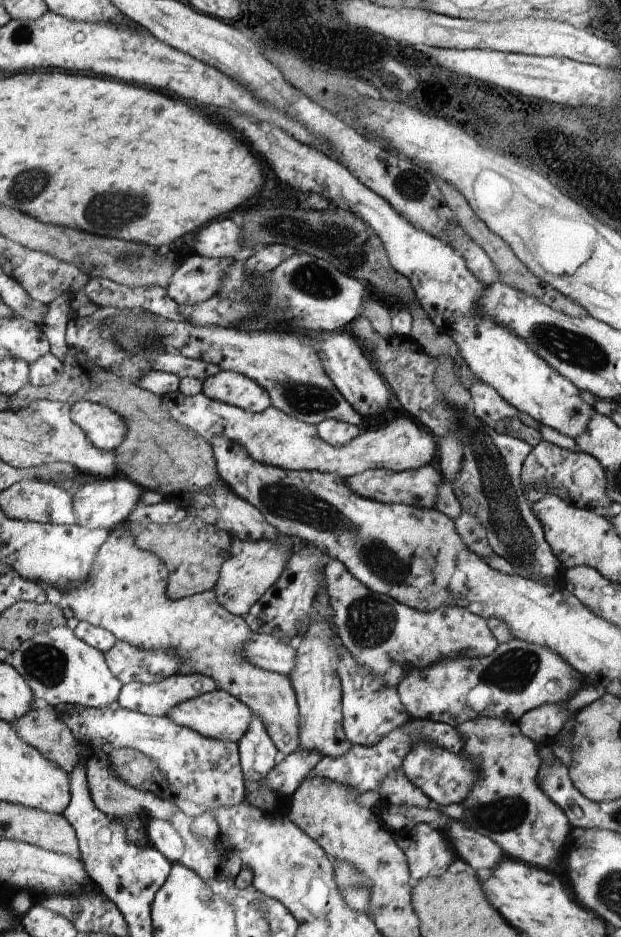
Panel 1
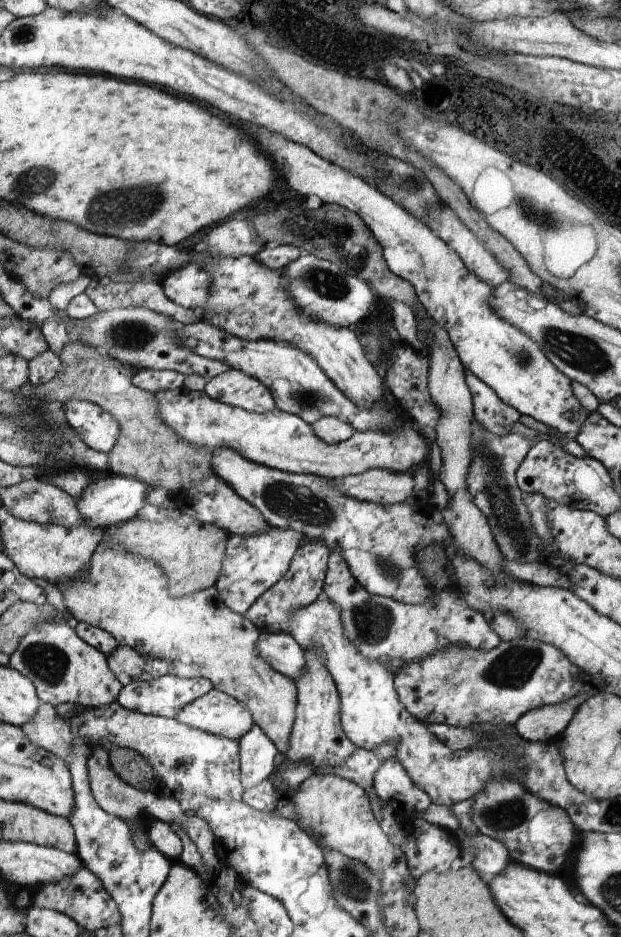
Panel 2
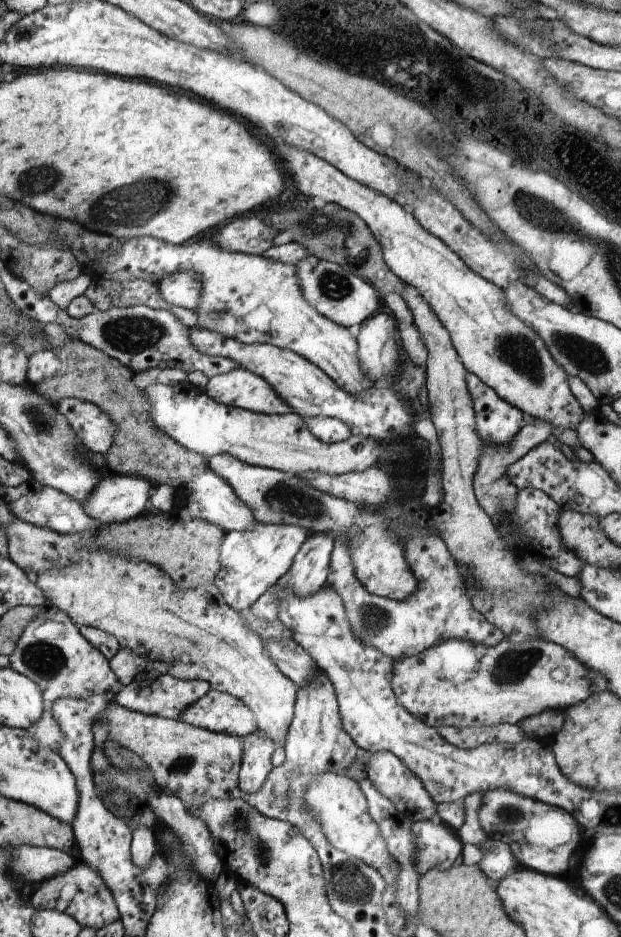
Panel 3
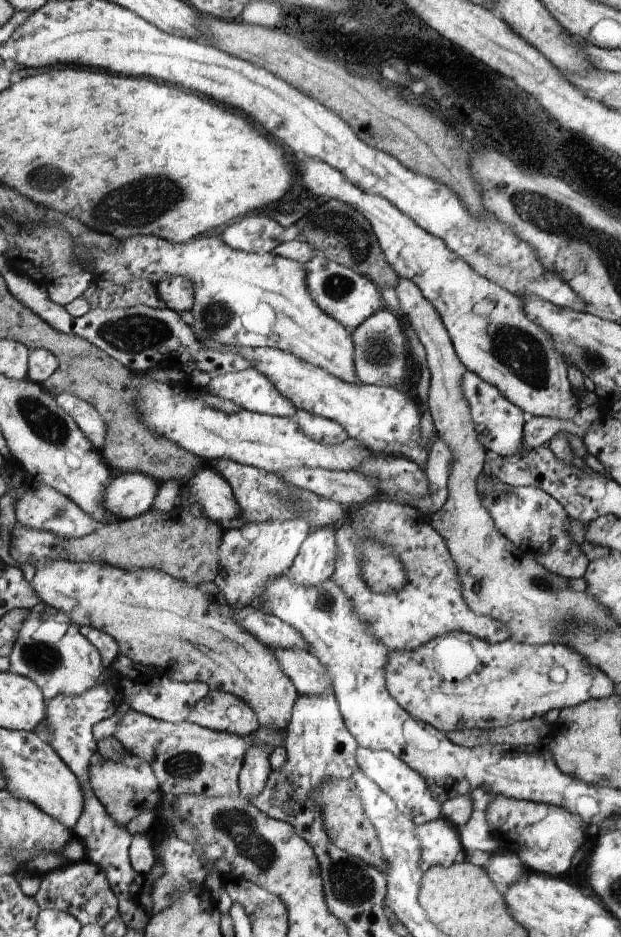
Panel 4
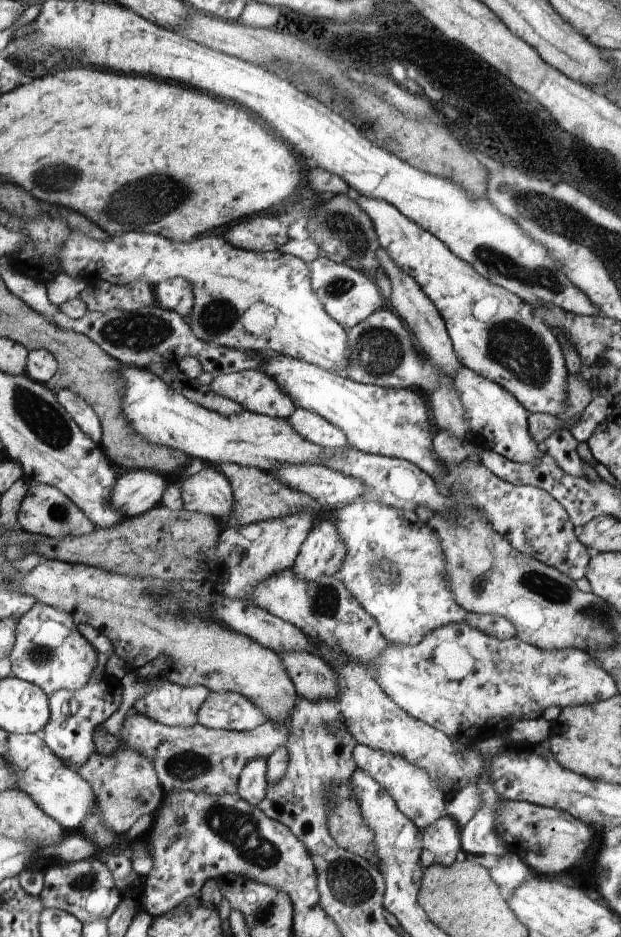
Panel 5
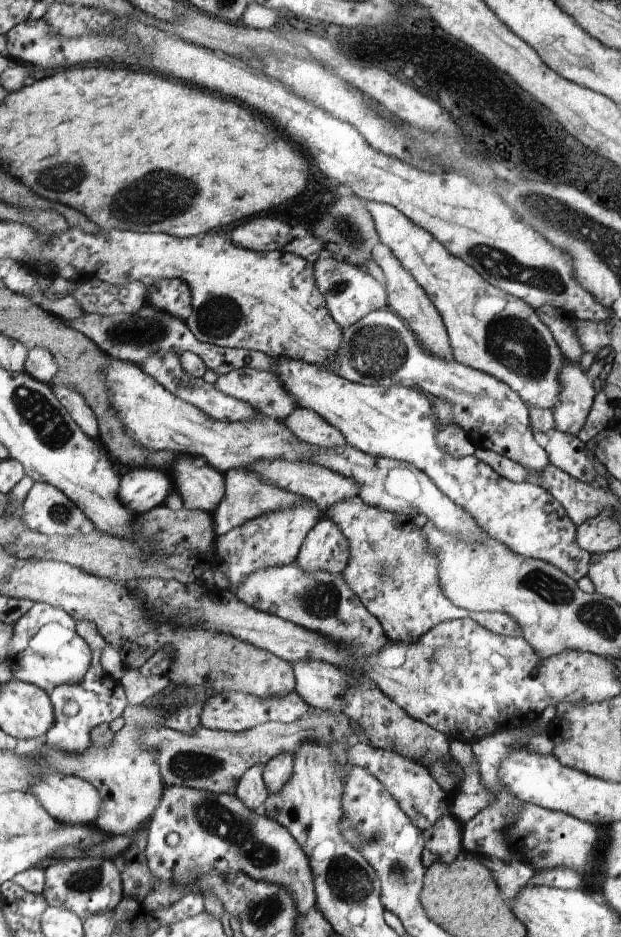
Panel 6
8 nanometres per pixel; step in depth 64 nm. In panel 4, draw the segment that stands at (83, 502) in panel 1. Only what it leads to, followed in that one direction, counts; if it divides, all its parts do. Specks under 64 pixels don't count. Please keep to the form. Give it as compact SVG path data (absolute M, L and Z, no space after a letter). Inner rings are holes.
M120 473L107 482L101 506L119 520L135 518L153 507L160 484L146 474Z

